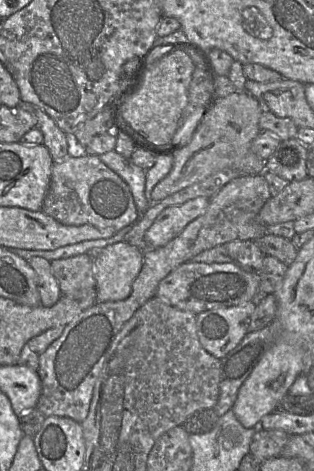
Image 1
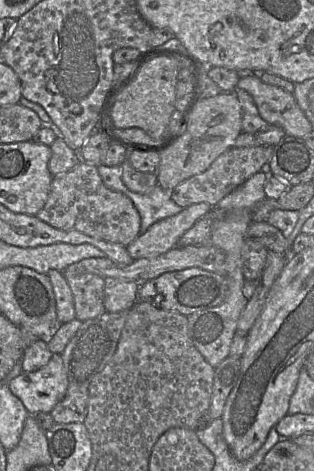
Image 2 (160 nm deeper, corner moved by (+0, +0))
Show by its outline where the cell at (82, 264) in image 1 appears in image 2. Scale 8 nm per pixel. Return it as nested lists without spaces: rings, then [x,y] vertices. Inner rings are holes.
[[[92,274],[66,276],[74,299],[75,319],[82,322],[96,318],[105,312],[104,278]]]

